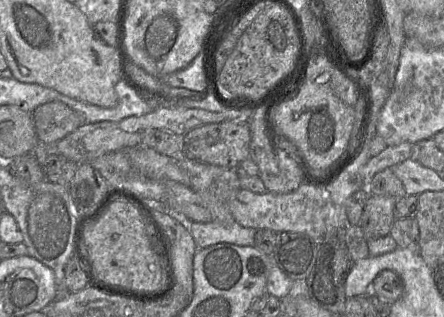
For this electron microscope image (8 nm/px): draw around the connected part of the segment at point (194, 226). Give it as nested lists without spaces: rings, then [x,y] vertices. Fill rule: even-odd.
[[[168,209],[168,215],[187,228],[197,245],[197,250],[218,243],[230,243],[238,246],[254,246],[254,238],[257,230],[243,227],[237,222],[232,224],[192,222],[183,214],[173,209]]]

